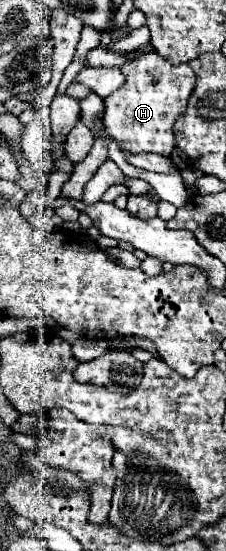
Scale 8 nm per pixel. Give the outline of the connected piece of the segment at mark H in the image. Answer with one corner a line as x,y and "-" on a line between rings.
155,51
125,63
121,71
125,75
125,83
117,91
113,91
113,95
103,99
105,131
127,155
157,153
169,157
175,149
173,123
183,115
189,103
189,95
193,95
197,75
189,65
173,67
171,63
165,63
165,59
161,59
161,55
157,55

